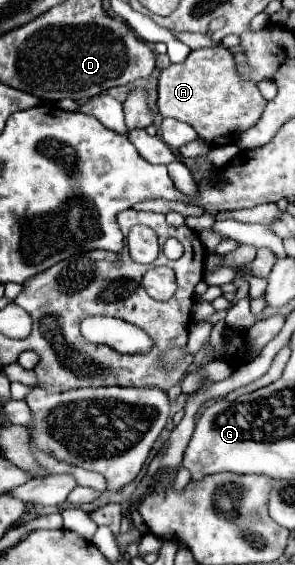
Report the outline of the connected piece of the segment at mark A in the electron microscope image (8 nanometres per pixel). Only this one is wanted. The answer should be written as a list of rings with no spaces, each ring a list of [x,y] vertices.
[[[225,47],[191,51],[181,65],[163,69],[157,85],[157,109],[161,117],[189,123],[209,145],[235,143],[243,131],[259,121],[265,105],[267,101],[261,97],[257,85],[237,75],[233,55]]]

